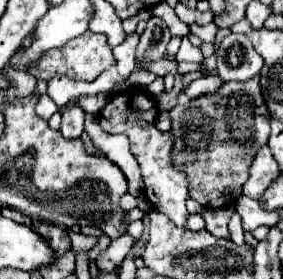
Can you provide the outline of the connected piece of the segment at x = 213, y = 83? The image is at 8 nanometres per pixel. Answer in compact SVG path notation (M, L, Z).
M201 77L201 79L193 81L183 93L189 95L191 99L195 99L195 97L201 97L201 95L205 95L205 93L215 93L215 91L219 91L221 85L223 85L223 79L219 79L219 77Z

